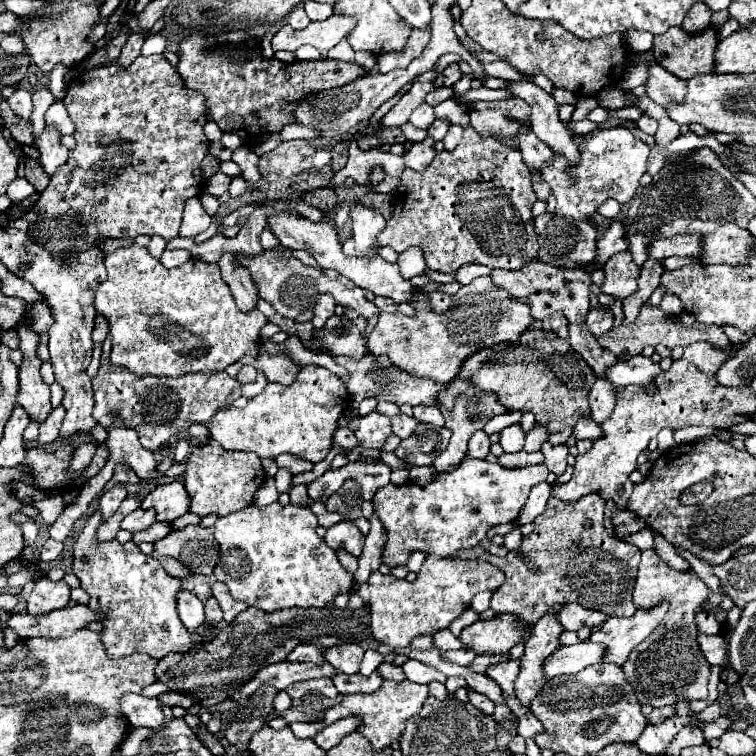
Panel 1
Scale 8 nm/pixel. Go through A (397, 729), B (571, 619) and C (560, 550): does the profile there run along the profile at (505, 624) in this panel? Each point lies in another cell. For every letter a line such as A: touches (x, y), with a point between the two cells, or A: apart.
A: apart
B: apart
C: touches (510, 613)

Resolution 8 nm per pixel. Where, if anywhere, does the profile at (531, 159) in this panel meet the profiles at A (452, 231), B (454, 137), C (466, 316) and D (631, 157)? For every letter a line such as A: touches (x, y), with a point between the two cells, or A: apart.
A: touches (523, 162)
B: apart
C: apart
D: touches (546, 164)

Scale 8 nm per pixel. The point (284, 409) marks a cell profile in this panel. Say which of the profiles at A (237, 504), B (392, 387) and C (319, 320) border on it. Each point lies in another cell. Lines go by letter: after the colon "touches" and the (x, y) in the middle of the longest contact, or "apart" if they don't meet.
A: touches (235, 450)
B: touches (347, 393)
C: apart

